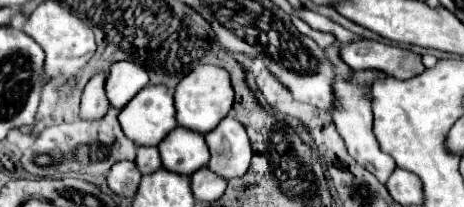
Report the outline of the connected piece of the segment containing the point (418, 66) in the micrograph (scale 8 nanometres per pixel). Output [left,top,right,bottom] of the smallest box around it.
[340,39,424,79]

